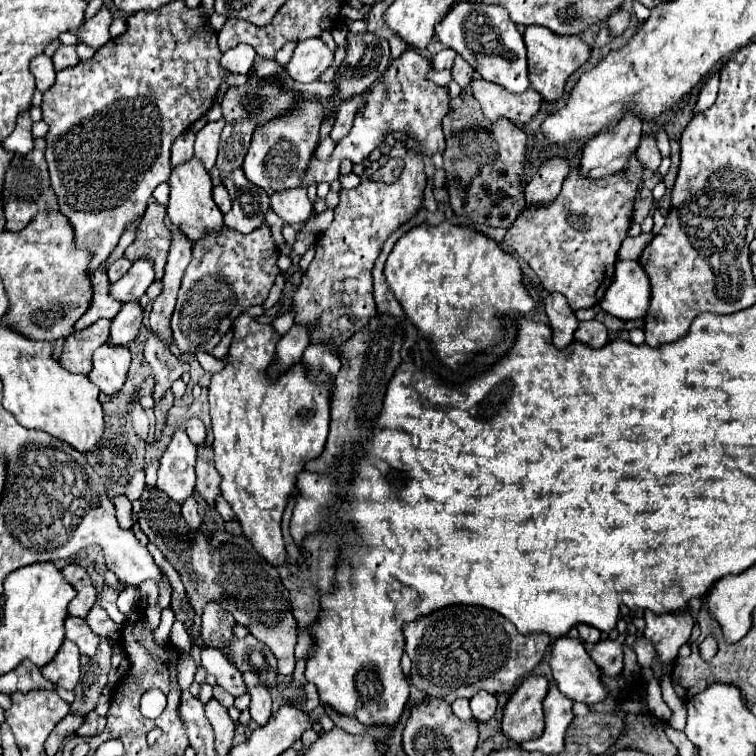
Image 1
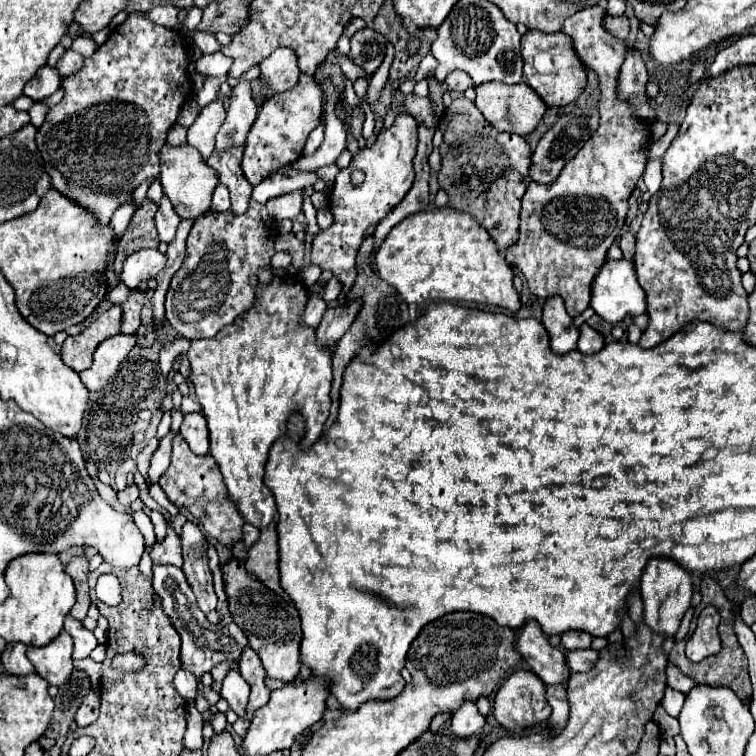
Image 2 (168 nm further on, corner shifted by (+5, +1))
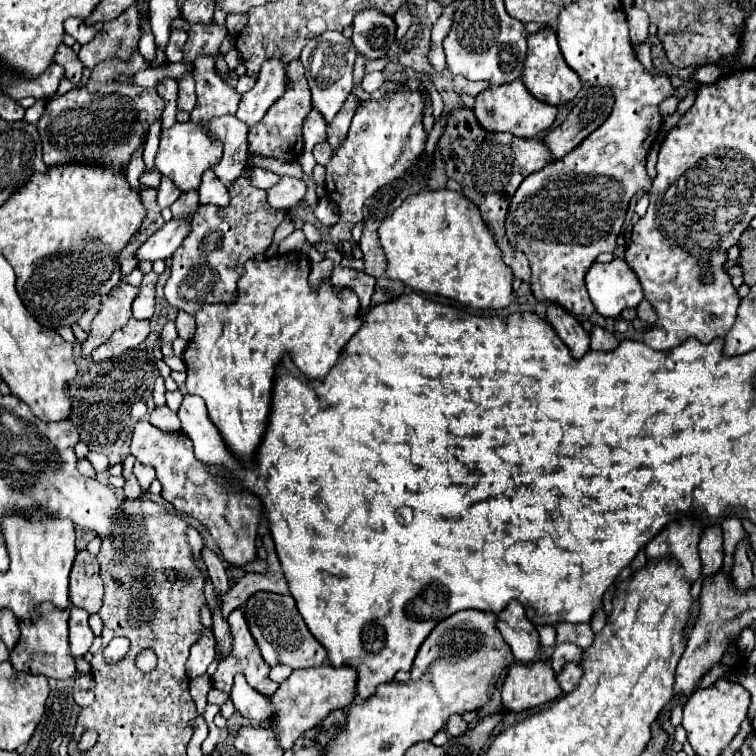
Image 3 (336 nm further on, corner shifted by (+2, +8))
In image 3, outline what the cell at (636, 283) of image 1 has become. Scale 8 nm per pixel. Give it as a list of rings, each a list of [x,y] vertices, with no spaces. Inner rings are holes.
[[[619,257],[611,263],[593,263],[585,275],[585,285],[595,311],[603,317],[619,317],[625,307],[637,307],[643,301],[637,275]]]

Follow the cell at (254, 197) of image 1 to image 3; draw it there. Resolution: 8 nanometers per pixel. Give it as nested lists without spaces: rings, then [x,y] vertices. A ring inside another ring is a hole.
[[[235,115],[215,117],[209,125],[211,125],[213,135],[223,141],[223,157],[213,167],[213,173],[227,187],[247,167],[247,163],[245,163],[245,159],[247,159],[247,127],[243,123],[237,123]]]

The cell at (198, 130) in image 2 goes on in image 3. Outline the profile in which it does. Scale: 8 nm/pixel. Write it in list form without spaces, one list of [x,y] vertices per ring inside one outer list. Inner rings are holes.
[[[201,57],[195,63],[197,105],[191,111],[191,121],[209,123],[217,115],[235,115],[241,95],[229,87],[213,71],[213,57]]]

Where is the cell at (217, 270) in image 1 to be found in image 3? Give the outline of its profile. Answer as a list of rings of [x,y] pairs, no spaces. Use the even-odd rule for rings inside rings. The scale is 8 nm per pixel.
[[[237,177],[233,185],[229,187],[231,205],[229,207],[215,207],[215,205],[203,205],[197,209],[197,213],[191,219],[191,233],[189,237],[179,245],[179,249],[173,253],[173,265],[171,265],[171,277],[165,285],[165,299],[169,305],[173,305],[179,311],[195,313],[203,303],[229,303],[237,291],[237,281],[243,275],[245,261],[253,259],[255,255],[261,255],[267,251],[267,247],[273,241],[275,227],[285,219],[287,209],[273,209],[267,203],[267,193],[261,189],[255,189],[249,179]]]

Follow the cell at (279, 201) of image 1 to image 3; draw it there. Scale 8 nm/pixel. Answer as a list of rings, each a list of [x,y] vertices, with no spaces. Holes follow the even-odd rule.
[[[281,177],[271,189],[267,189],[269,205],[275,209],[291,209],[305,195],[305,183],[297,177]]]

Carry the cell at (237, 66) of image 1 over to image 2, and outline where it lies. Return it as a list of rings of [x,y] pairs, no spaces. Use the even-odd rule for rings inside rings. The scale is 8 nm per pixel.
[[[214,52],[214,54],[202,54],[194,62],[194,68],[198,72],[208,74],[208,76],[226,76],[226,72],[230,70],[232,62],[234,60],[230,56],[224,56],[222,52]]]

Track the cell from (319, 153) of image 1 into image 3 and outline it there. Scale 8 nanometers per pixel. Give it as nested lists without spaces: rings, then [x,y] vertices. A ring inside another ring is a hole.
[[[311,109],[311,113],[307,115],[305,123],[303,123],[303,141],[305,141],[305,149],[303,155],[311,155],[311,149],[315,143],[321,143],[327,139],[327,123],[325,119],[319,115],[317,109]]]

